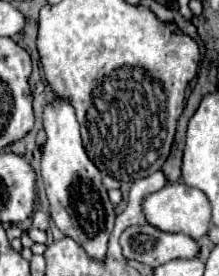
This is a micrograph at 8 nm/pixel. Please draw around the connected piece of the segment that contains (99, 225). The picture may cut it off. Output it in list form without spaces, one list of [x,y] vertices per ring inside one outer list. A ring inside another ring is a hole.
[[[56,98],[44,110],[44,130],[48,140],[42,148],[42,180],[50,202],[50,216],[58,230],[78,242],[90,258],[102,260],[106,256],[108,236],[114,228],[116,214],[106,188],[102,186],[100,170],[90,162],[82,146],[80,124],[74,116],[74,108]]]

